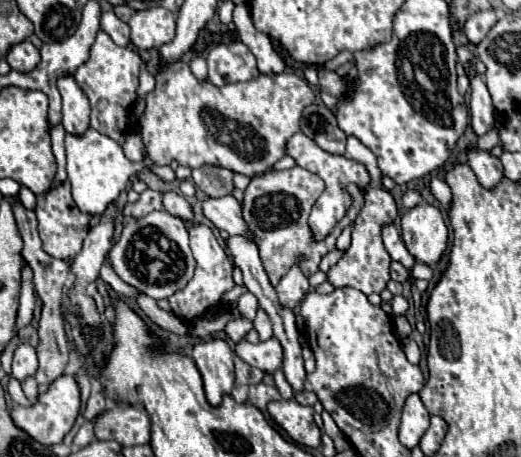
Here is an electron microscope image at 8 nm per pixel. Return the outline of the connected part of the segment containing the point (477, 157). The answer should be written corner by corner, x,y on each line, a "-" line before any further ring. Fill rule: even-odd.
469,148
467,150
467,164
475,172
479,184
485,188
493,188
503,178
501,160
491,156
487,150

